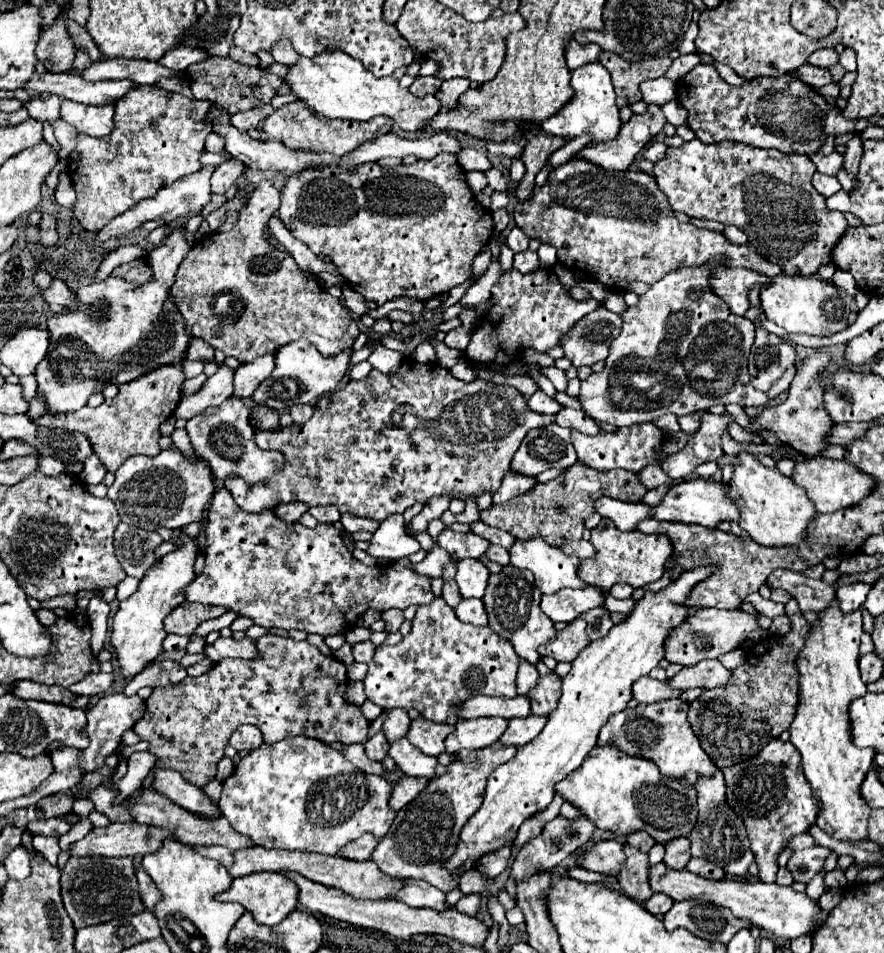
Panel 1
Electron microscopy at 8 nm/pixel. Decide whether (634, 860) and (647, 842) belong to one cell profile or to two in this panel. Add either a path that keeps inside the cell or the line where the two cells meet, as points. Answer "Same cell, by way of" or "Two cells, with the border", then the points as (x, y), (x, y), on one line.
Two cells, with the border (624, 841), (626, 843), (629, 843), (631, 846), (638, 848), (641, 852), (647, 853)

